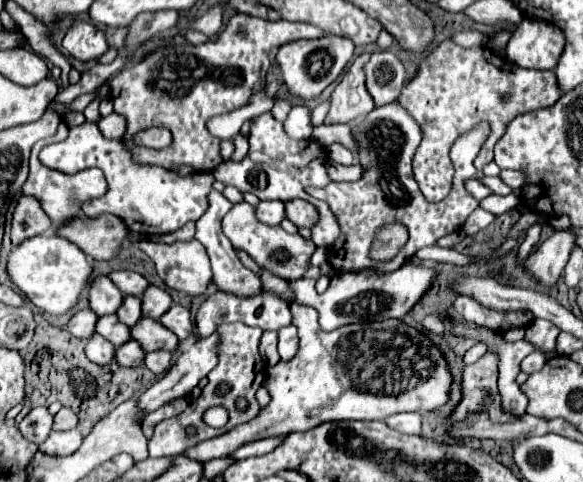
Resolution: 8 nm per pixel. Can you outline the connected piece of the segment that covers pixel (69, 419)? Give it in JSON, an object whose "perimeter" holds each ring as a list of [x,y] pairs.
{"perimeter":[[[61,408],[55,414],[55,430],[71,430],[77,426],[77,422],[79,422],[79,418],[71,408]]]}

